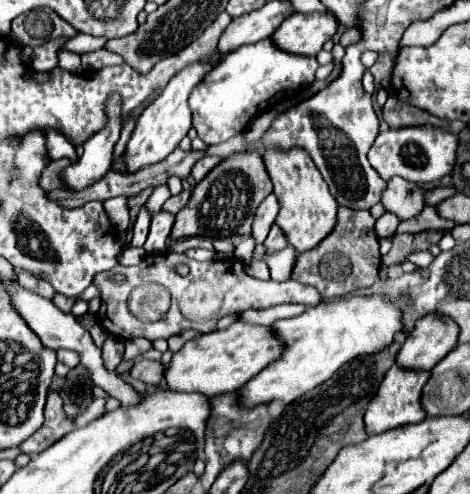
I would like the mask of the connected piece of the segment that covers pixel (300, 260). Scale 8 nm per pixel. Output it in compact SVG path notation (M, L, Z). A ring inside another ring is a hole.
M339 208L337 212L337 224L333 232L315 248L297 254L291 278L303 284L309 284L319 290L321 300L331 300L333 296L349 294L357 288L371 286L379 276L379 238L375 234L375 220L369 214L369 210L351 210L351 208ZM345 260L351 262L351 272L345 268Z

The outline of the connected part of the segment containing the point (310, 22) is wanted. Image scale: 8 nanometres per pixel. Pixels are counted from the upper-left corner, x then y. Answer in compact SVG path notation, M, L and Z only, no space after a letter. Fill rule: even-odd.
M311 12L289 16L271 36L279 48L303 56L315 56L327 40L335 36L339 22L331 12Z

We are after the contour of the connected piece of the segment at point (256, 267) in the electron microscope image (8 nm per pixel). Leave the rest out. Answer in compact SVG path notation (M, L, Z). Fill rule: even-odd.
M253 260L245 267L245 271L253 278L260 280L269 280L270 271L263 261Z

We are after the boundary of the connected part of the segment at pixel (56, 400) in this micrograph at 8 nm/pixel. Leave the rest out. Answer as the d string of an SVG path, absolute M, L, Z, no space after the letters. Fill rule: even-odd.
M49 390L47 404L45 404L45 422L39 432L29 436L19 448L31 456L43 452L57 440L61 440L65 434L73 430L73 422L63 412L63 400L59 398L57 390Z

